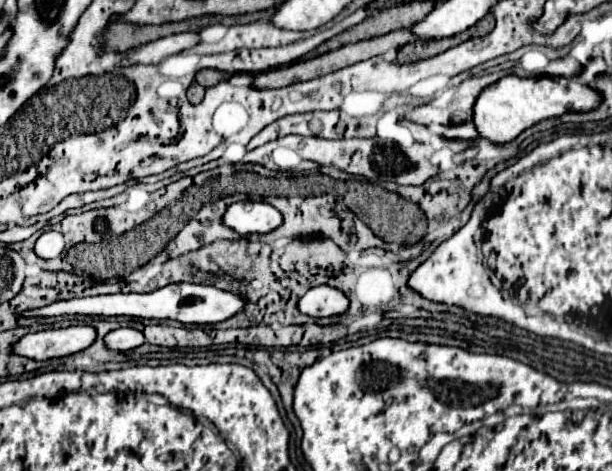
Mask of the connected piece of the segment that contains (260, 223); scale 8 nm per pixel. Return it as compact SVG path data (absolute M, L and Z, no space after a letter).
M241 201L241 203L233 203L227 209L223 223L227 227L235 229L239 235L269 233L283 225L283 215L265 201L261 201L261 203Z

